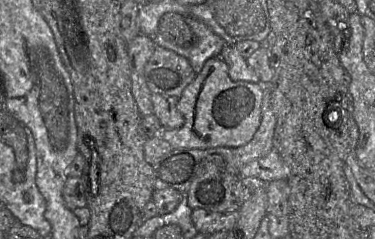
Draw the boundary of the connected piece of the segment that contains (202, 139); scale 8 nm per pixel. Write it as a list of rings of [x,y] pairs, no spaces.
[[[220,56],[211,58],[178,98],[183,125],[162,129],[160,135],[173,149],[241,147],[253,138],[260,125],[263,95],[262,84],[231,80],[225,61]]]

